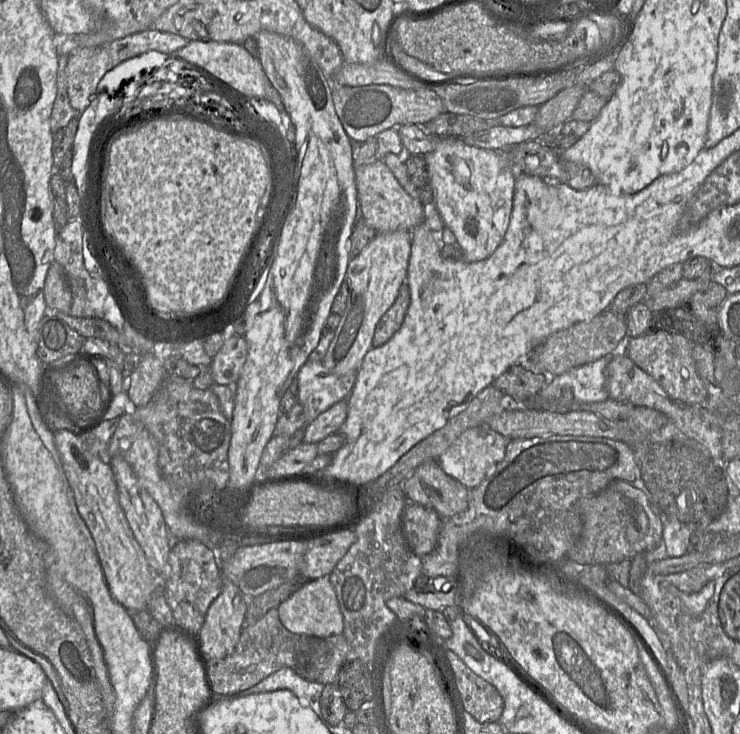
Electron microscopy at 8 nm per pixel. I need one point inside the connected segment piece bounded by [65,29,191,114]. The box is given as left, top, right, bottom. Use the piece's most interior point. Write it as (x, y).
(85, 67)

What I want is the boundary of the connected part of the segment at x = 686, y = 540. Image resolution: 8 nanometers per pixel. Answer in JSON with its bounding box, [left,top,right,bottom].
[651,519,693,563]

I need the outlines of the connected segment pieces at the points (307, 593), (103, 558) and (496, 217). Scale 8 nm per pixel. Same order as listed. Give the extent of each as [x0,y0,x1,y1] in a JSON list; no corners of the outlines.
[[278,576,343,637],[54,430,157,610],[424,136,516,262]]

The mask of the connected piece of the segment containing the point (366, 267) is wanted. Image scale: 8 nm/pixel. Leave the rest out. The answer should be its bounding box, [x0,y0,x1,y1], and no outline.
[323,229,411,375]

